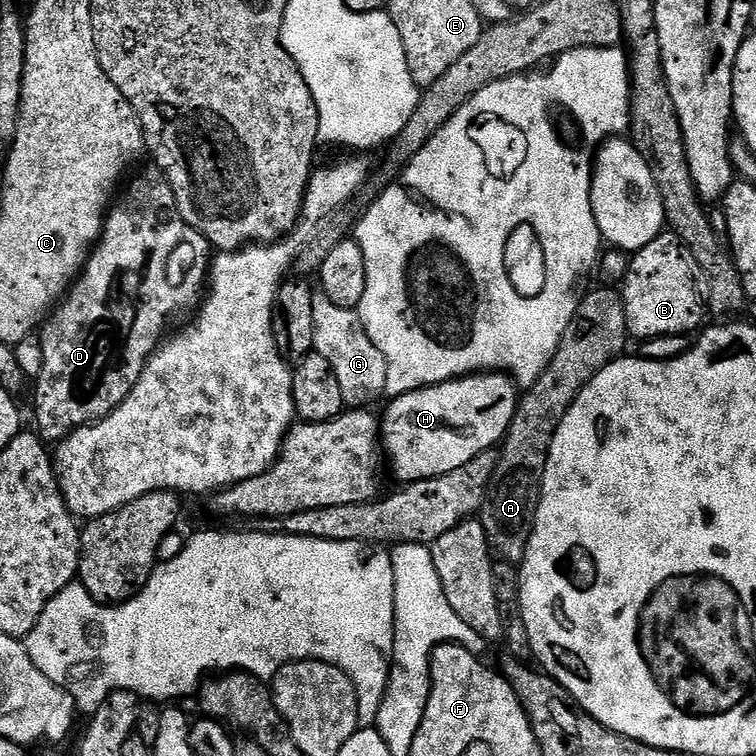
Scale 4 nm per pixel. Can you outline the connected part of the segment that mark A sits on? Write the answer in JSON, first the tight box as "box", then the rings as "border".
{"box":[478,288,630,562],"border":[[[596,288],[579,297],[576,313],[566,330],[562,334],[562,342],[554,354],[554,358],[546,366],[542,378],[534,382],[531,388],[527,389],[519,397],[516,405],[516,413],[510,422],[508,432],[505,434],[502,443],[498,448],[496,457],[496,469],[488,483],[486,498],[482,502],[478,519],[480,525],[486,530],[488,547],[492,549],[497,557],[508,562],[523,561],[526,554],[526,546],[530,542],[532,527],[536,521],[536,511],[540,501],[540,491],[544,481],[546,462],[550,454],[550,446],[566,410],[578,398],[581,390],[612,361],[621,359],[624,347],[630,341],[628,323],[626,322],[626,310],[624,309],[624,297],[619,291],[612,288]]]}

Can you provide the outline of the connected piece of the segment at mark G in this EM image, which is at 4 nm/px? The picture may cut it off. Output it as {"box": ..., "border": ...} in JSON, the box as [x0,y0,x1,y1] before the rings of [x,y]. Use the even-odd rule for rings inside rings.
{"box":[312,290,386,409],"border":[[[322,290],[317,291],[314,295],[314,342],[312,347],[318,354],[322,354],[322,358],[326,358],[326,362],[330,362],[334,375],[338,377],[338,386],[342,390],[344,403],[349,409],[367,409],[376,399],[384,396],[386,358],[382,358],[382,350],[378,350],[378,346],[374,346],[374,342],[370,342],[370,334],[366,334],[366,330],[362,326],[359,311],[334,306],[334,302],[330,302],[330,298]]]}

